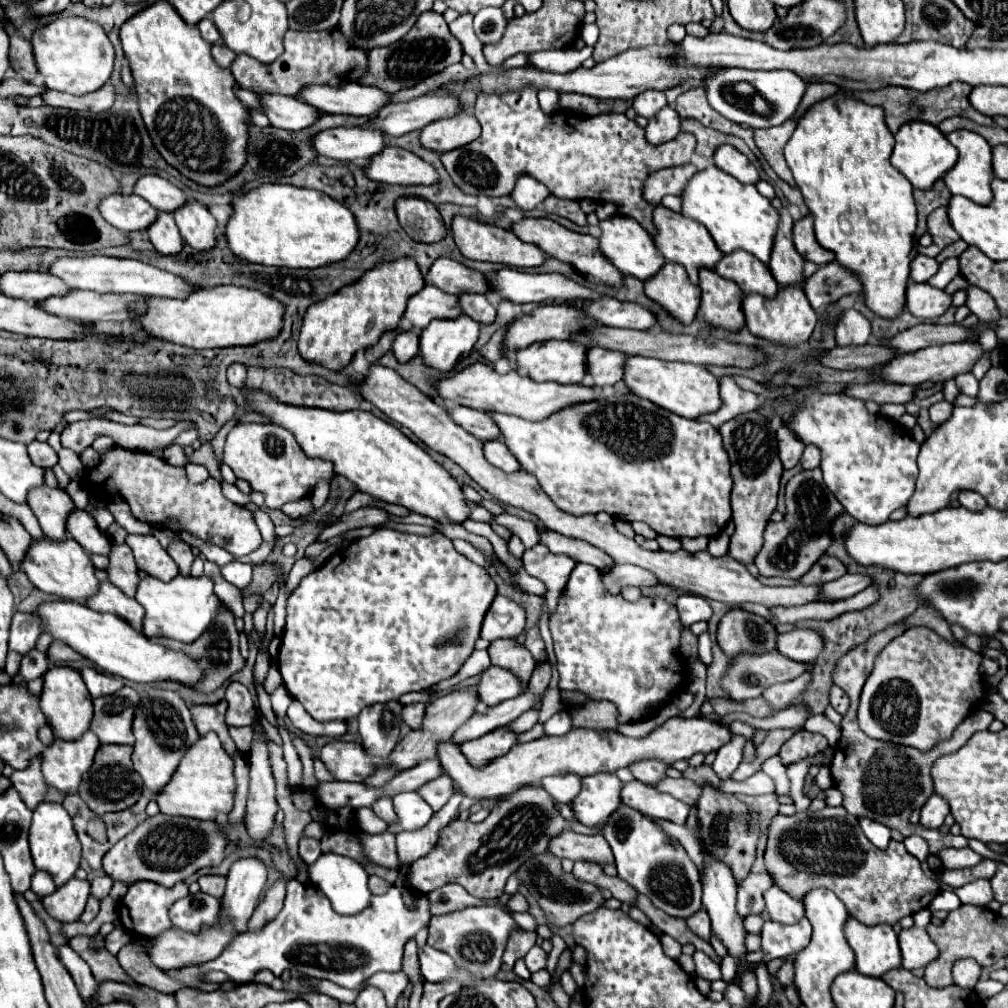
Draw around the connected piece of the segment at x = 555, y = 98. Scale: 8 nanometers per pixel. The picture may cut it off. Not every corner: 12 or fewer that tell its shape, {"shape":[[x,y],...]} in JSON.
{"shape":[[551,88],[539,92],[539,104],[545,114],[557,112],[559,92]]}

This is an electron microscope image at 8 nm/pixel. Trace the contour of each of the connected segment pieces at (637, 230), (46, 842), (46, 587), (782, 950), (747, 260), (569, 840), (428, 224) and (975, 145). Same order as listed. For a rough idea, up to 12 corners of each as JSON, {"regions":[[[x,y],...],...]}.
{"regions":[[[599,222],[599,250],[623,274],[647,280],[665,258],[639,222]],[[61,804],[33,812],[35,868],[55,886],[79,868],[81,844]],[[33,542],[21,572],[35,588],[85,602],[99,588],[89,554]],[[807,918],[793,926],[765,922],[761,962],[801,952],[811,940]],[[749,252],[725,254],[715,272],[743,292],[773,298],[779,290],[769,266]],[[565,828],[547,850],[559,858],[613,862],[603,834]],[[423,198],[395,200],[401,228],[415,242],[443,240],[439,210]],[[969,130],[947,140],[959,150],[943,176],[951,194],[993,200],[991,146]]]}

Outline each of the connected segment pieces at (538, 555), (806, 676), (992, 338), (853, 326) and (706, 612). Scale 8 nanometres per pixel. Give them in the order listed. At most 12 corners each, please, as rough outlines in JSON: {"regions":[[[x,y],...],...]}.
{"regions":[[[543,544],[525,550],[525,570],[555,608],[577,562]],[[809,672],[763,692],[771,706],[785,708],[805,690]],[[986,329],[979,343],[985,352],[997,347],[996,332]],[[845,310],[835,324],[837,346],[861,346],[871,336],[869,320]],[[695,594],[679,596],[677,610],[685,626],[709,620],[709,602]]]}

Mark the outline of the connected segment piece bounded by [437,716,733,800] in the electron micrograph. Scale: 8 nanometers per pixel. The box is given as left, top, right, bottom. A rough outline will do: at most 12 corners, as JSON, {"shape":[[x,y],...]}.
{"shape":[[671,718],[645,738],[575,728],[515,744],[475,768],[439,744],[465,796],[493,800],[553,774],[591,776],[717,752],[709,718]]}

